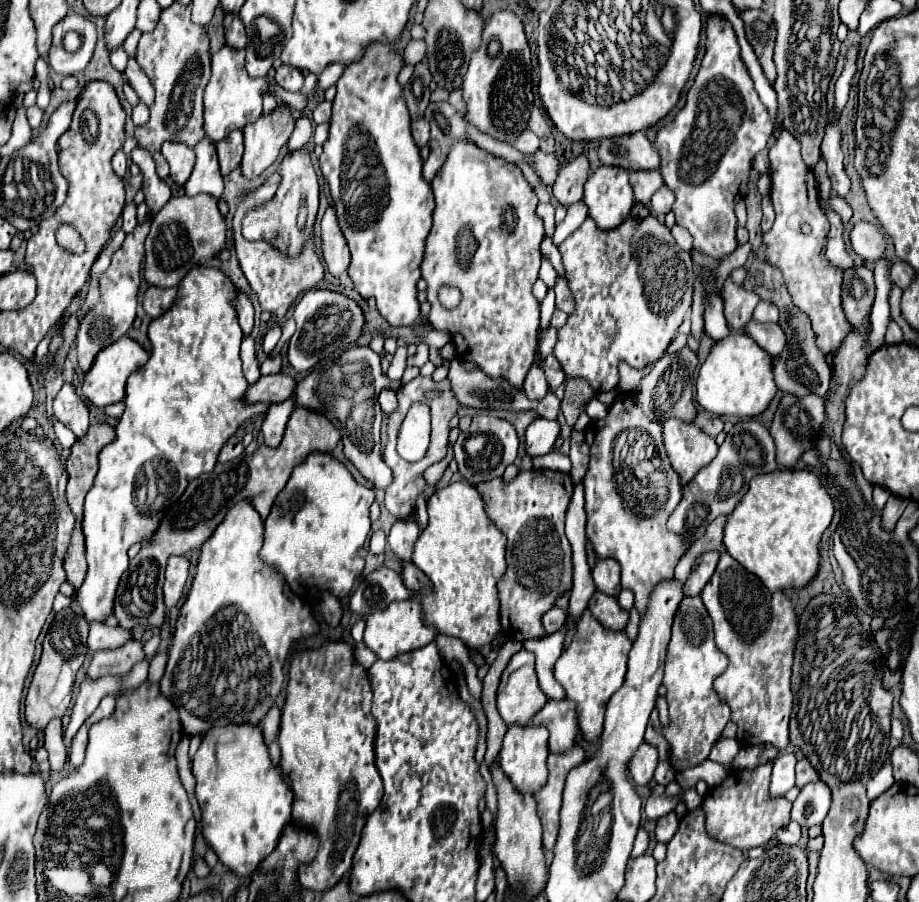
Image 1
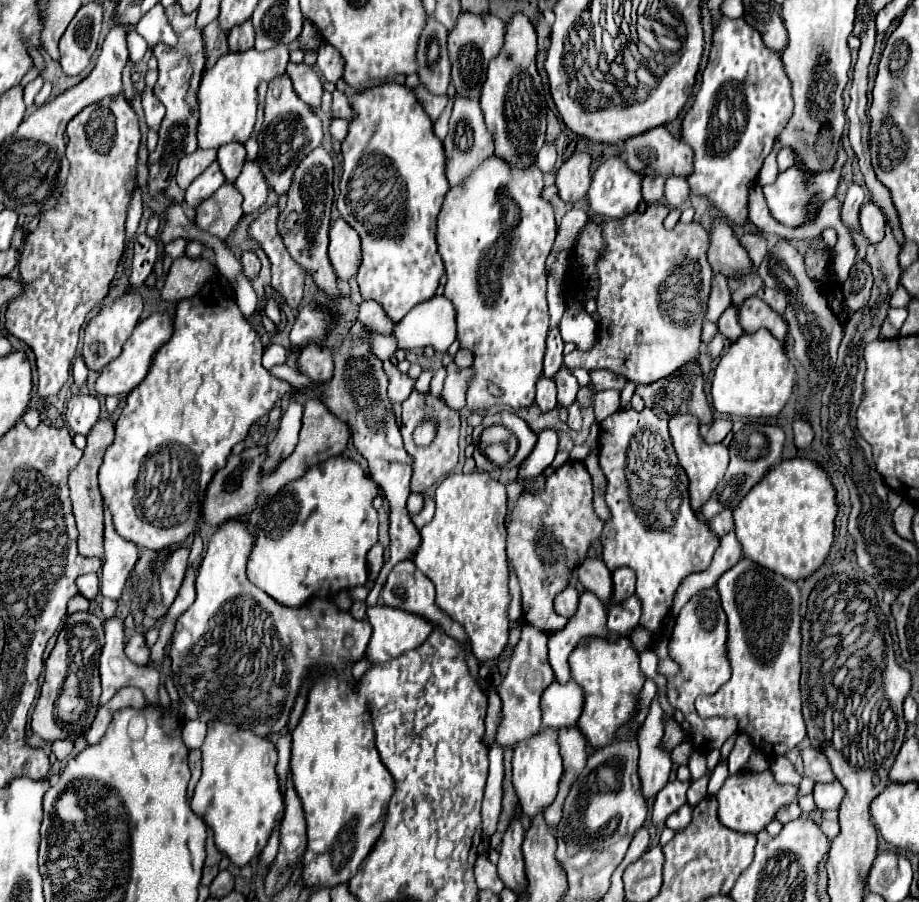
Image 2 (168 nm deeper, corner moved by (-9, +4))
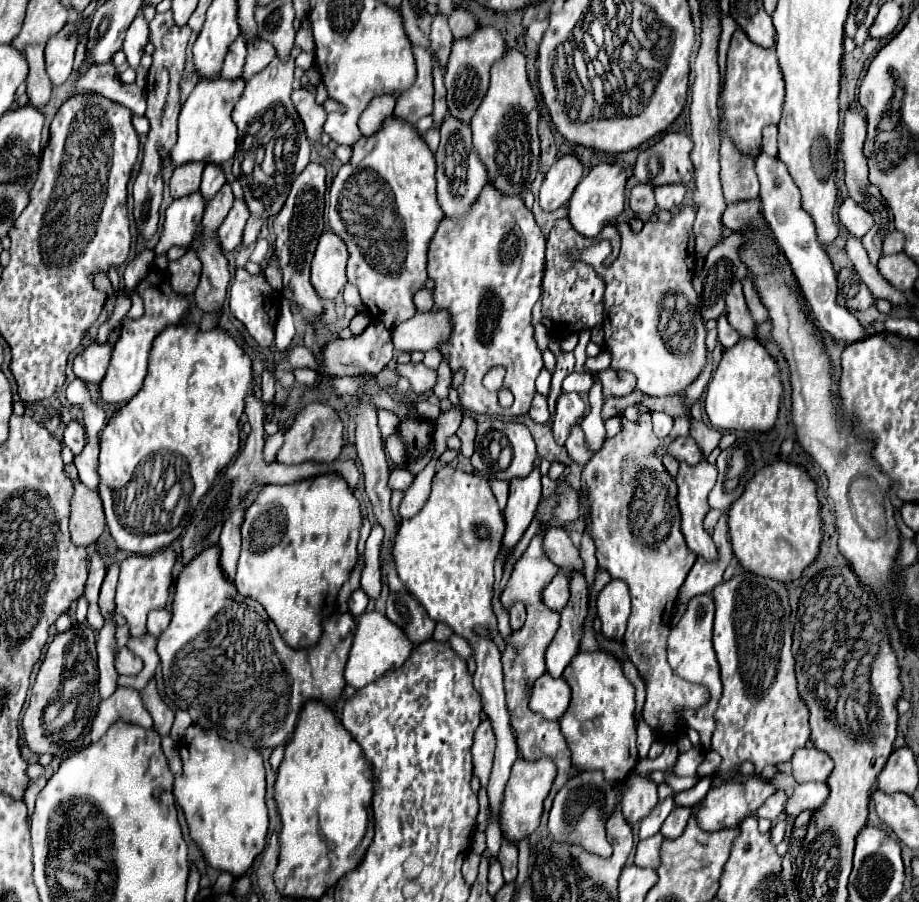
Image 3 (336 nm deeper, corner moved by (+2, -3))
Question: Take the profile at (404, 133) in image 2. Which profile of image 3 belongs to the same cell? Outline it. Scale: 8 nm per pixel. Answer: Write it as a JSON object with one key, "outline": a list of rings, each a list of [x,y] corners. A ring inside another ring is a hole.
{"outline":[[[391,117],[385,121],[383,129],[377,131],[375,135],[371,137],[361,137],[355,147],[353,147],[353,157],[347,165],[343,165],[337,173],[337,177],[333,179],[333,185],[331,185],[331,207],[329,207],[329,225],[331,229],[343,237],[343,241],[347,243],[349,247],[349,263],[347,263],[347,279],[351,283],[355,283],[359,287],[359,293],[361,293],[361,301],[365,305],[365,311],[379,323],[383,323],[387,329],[395,327],[397,323],[403,323],[407,321],[413,313],[415,313],[415,305],[413,305],[413,295],[423,287],[425,279],[427,279],[427,251],[429,251],[429,243],[439,227],[443,219],[443,211],[437,203],[437,195],[435,195],[435,155],[429,151],[429,147],[425,145],[425,141],[421,139],[421,135],[415,131],[415,127],[411,127],[409,123],[403,123],[399,121],[397,117]]]}

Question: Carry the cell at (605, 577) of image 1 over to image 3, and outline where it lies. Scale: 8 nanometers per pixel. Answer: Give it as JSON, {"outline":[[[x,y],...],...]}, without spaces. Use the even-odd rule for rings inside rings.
{"outline":[[[613,579],[597,597],[597,613],[601,617],[601,633],[607,641],[621,641],[629,617],[629,589],[623,581]]]}

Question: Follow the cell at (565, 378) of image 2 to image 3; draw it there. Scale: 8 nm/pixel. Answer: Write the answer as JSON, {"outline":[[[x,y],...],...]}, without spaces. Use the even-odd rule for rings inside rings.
{"outline":[[[563,393],[559,397],[557,413],[553,419],[553,435],[561,447],[565,445],[567,433],[571,433],[571,429],[585,417],[585,413],[585,403],[577,393]]]}

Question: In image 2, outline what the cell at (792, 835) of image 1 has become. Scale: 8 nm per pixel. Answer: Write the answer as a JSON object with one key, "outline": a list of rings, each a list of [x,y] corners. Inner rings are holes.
{"outline":[[[794,802],[794,804],[790,804],[790,806],[780,808],[780,810],[778,810],[778,814],[776,814],[776,820],[778,820],[778,822],[782,822],[782,824],[792,822],[792,820],[798,820],[798,818],[802,818],[802,810],[800,810],[800,806],[798,806],[796,802]]]}

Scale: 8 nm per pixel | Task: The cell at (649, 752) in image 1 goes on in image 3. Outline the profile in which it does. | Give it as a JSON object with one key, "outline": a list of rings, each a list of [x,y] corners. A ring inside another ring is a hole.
{"outline":[[[631,773],[627,779],[629,789],[623,795],[621,811],[629,825],[641,823],[657,805],[657,785],[649,781],[645,775]]]}

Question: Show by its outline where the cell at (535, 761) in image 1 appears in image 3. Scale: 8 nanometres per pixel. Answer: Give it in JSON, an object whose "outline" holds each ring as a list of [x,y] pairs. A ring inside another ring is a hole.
{"outline":[[[519,757],[515,761],[511,769],[511,777],[503,793],[503,809],[499,811],[501,831],[507,833],[511,841],[519,843],[521,839],[529,837],[539,827],[539,819],[543,813],[543,799],[547,797],[553,779],[555,779],[555,763],[549,757],[541,757],[537,761],[523,761]]]}

